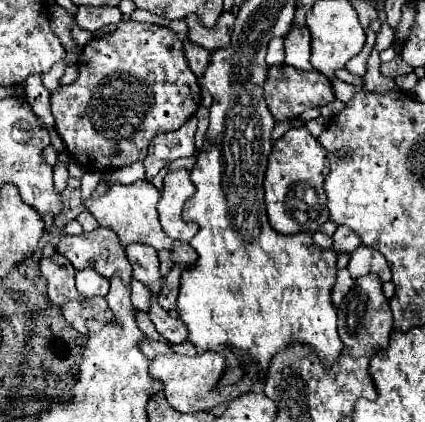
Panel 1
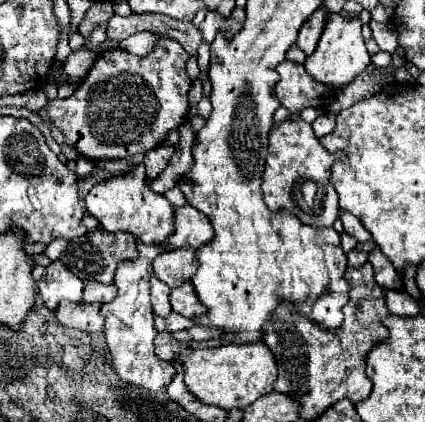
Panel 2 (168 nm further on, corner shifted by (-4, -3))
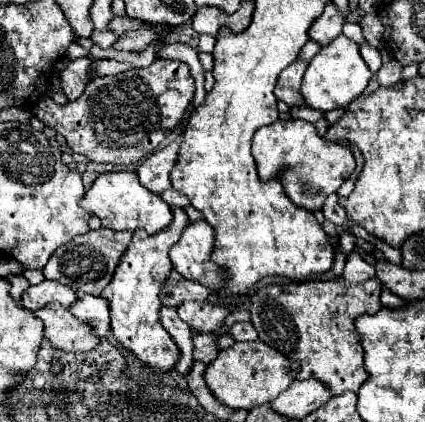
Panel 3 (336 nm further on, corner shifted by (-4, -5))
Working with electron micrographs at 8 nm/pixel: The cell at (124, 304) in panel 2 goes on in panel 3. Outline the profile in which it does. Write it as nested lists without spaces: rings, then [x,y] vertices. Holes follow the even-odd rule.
[[[170,205],[170,209],[172,209],[174,219],[164,231],[160,231],[156,235],[148,235],[143,229],[133,232],[132,243],[126,249],[126,255],[122,255],[110,285],[102,291],[102,297],[108,299],[108,305],[110,305],[110,327],[114,331],[114,337],[126,349],[130,349],[138,359],[156,367],[158,373],[172,371],[174,363],[178,361],[178,347],[160,323],[162,303],[160,303],[158,295],[160,295],[162,285],[168,279],[170,271],[174,269],[172,261],[168,259],[168,251],[180,239],[182,231],[188,225],[188,215],[186,215],[184,207]]]

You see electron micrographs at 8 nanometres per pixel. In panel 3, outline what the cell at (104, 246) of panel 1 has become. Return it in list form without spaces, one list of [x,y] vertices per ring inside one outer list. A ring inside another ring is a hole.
[[[100,227],[96,231],[88,231],[84,235],[78,235],[78,239],[72,239],[70,243],[66,243],[66,247],[60,247],[50,261],[46,263],[46,267],[42,269],[44,277],[50,281],[58,281],[62,285],[72,287],[78,297],[84,295],[100,295],[100,291],[112,281],[114,269],[120,261],[120,257],[124,255],[124,251],[128,249],[132,239],[130,231],[110,231],[106,227]]]

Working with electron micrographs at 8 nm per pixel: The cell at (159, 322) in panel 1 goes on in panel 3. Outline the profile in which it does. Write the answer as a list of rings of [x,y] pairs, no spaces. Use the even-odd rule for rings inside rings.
[[[236,323],[230,327],[230,335],[236,339],[236,341],[254,341],[258,339],[254,327],[250,323]]]

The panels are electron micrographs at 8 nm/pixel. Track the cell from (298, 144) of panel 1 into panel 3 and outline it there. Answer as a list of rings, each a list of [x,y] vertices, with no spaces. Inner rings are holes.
[[[288,119],[288,121],[274,121],[272,125],[266,125],[256,131],[254,143],[252,143],[254,159],[258,163],[258,173],[264,179],[278,175],[280,183],[284,183],[286,193],[336,193],[340,185],[352,175],[356,161],[348,147],[334,141],[326,141],[316,133],[316,127],[312,123],[300,121],[300,119]]]

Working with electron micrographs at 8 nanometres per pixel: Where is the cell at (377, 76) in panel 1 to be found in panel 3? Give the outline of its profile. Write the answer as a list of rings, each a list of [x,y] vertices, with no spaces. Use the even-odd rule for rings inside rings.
[[[344,23],[342,33],[344,33],[348,39],[356,41],[356,43],[366,41],[366,39],[364,39],[364,35],[362,35],[362,29],[360,29],[360,25],[358,25],[358,23]]]

